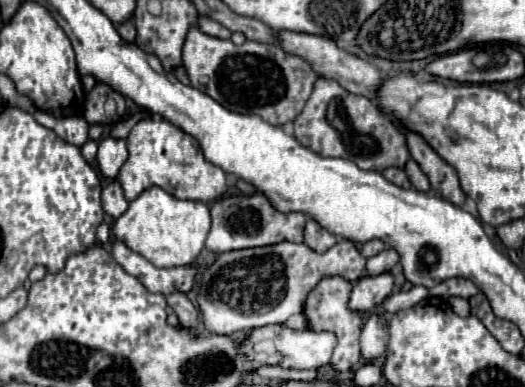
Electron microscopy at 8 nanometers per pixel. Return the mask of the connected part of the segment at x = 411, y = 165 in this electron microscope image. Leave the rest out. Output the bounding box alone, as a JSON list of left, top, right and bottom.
[404,158,430,192]

